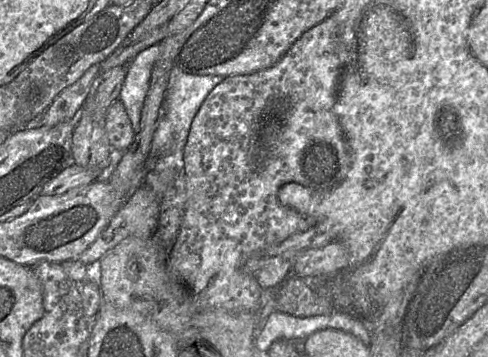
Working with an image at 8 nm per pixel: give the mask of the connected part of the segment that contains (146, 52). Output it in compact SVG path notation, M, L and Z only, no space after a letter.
M159 43L141 50L129 63L118 99L123 104L134 133L140 128L143 103L152 67L159 56Z

